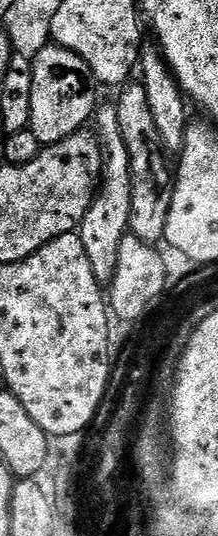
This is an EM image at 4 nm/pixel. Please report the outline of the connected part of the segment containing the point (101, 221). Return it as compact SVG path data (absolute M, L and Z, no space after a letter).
M100 104L93 118L93 132L103 150L103 175L101 184L85 211L83 221L77 230L85 255L89 255L89 267L101 283L110 283L117 267L117 251L121 251L121 239L129 229L131 214L131 164L125 139L121 135L121 123L117 120L114 104Z

